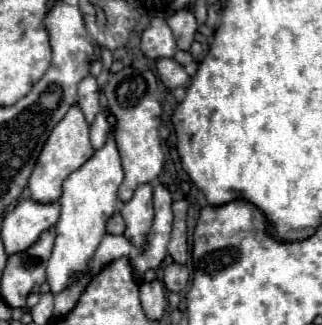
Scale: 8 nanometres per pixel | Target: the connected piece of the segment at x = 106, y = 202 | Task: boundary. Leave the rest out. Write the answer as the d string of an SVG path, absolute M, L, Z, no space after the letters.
M109 112L107 122L109 122L109 134L107 134L105 146L95 150L93 156L81 168L71 172L63 182L63 194L59 200L61 214L55 224L57 238L55 238L53 254L47 266L47 282L53 294L61 292L67 286L71 274L85 272L89 268L93 252L97 250L101 238L105 236L105 222L119 206L117 188L123 182L123 168L121 168L121 156L113 138L115 128L117 128L117 118Z

